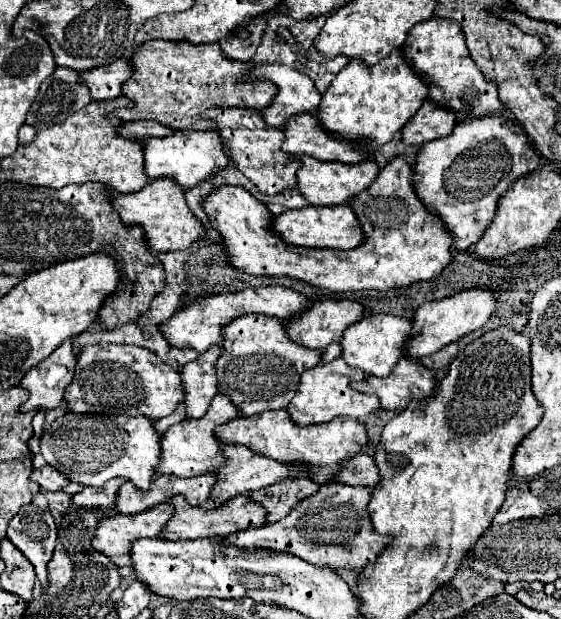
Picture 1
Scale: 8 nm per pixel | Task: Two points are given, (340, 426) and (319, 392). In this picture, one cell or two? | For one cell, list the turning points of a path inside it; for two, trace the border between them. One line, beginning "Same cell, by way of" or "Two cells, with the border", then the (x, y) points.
Two cells, with the border (288, 409), (291, 419), (302, 426), (326, 423), (331, 421), (331, 419), (335, 419), (335, 417), (350, 417), (351, 419), (364, 422)

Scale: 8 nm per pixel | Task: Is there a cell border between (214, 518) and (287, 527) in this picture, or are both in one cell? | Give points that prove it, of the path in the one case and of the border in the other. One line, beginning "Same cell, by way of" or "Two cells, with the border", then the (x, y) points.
Two cells, with the border (224, 538), (231, 536), (233, 533), (238, 533), (240, 530), (243, 529), (248, 529), (251, 527), (260, 527), (261, 525), (265, 525), (266, 522)

